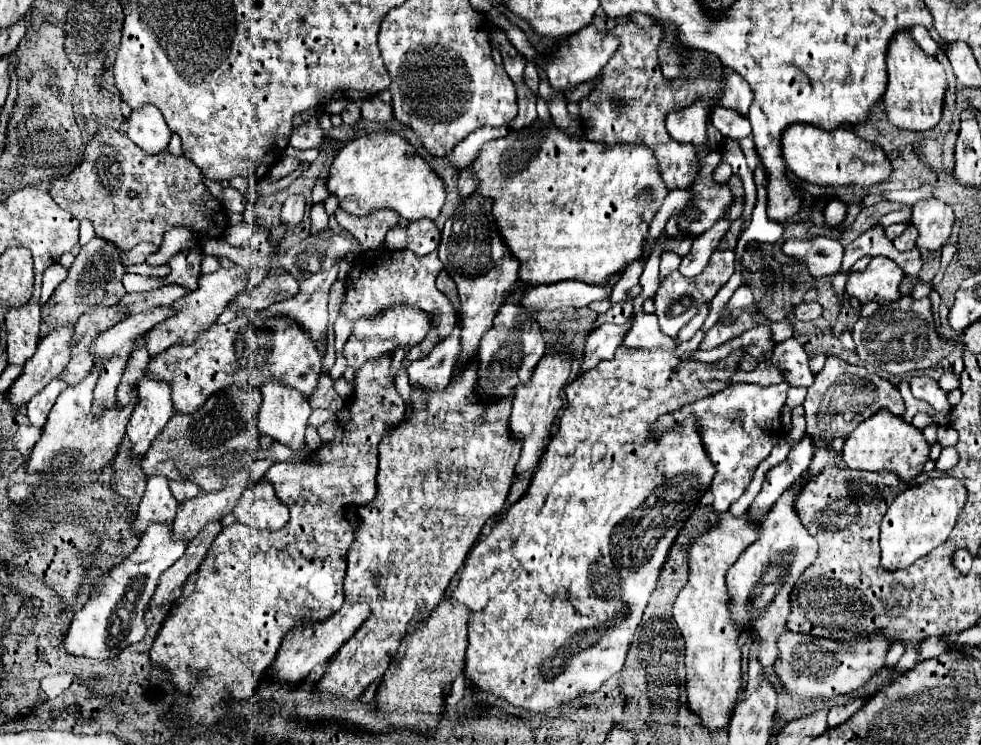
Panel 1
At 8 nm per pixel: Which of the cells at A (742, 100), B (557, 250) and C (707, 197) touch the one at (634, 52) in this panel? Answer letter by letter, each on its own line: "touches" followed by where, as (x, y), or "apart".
A: touches (722, 93)
B: touches (635, 143)
C: touches (699, 165)

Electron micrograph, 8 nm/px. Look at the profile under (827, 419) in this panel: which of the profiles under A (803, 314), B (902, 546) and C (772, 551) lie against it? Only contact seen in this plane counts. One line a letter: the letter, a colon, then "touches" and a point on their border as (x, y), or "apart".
A: apart
B: apart
C: touches (829, 448)

